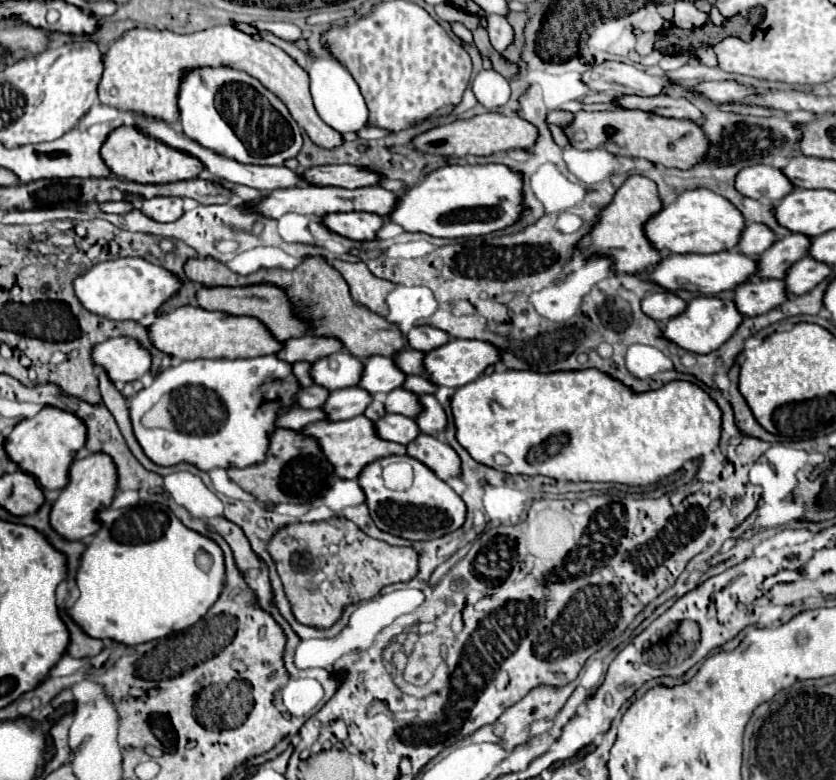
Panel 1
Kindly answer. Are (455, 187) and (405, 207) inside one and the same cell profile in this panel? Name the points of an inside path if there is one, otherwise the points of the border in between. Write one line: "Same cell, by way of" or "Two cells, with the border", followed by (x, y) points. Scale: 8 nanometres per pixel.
Same cell, by way of (437, 205)

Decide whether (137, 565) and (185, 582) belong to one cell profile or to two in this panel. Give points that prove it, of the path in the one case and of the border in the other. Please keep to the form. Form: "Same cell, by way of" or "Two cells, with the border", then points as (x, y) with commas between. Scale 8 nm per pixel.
Same cell, by way of (161, 581)

